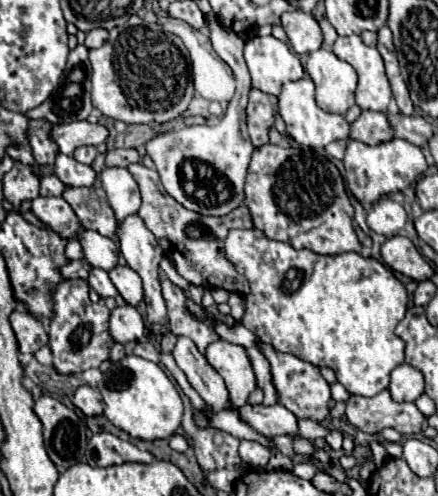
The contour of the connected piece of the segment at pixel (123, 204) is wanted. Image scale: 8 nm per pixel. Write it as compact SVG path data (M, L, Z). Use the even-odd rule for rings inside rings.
M106 167L100 173L100 183L108 195L110 207L114 209L118 221L140 209L140 191L128 169Z

